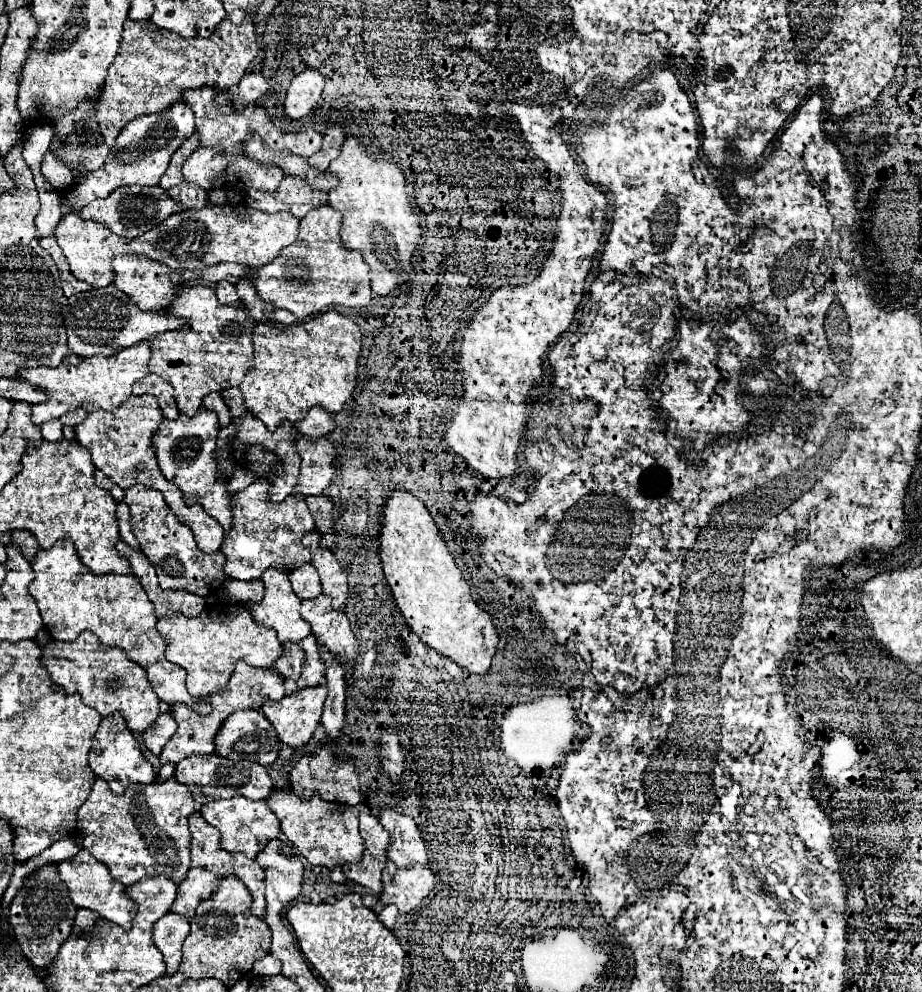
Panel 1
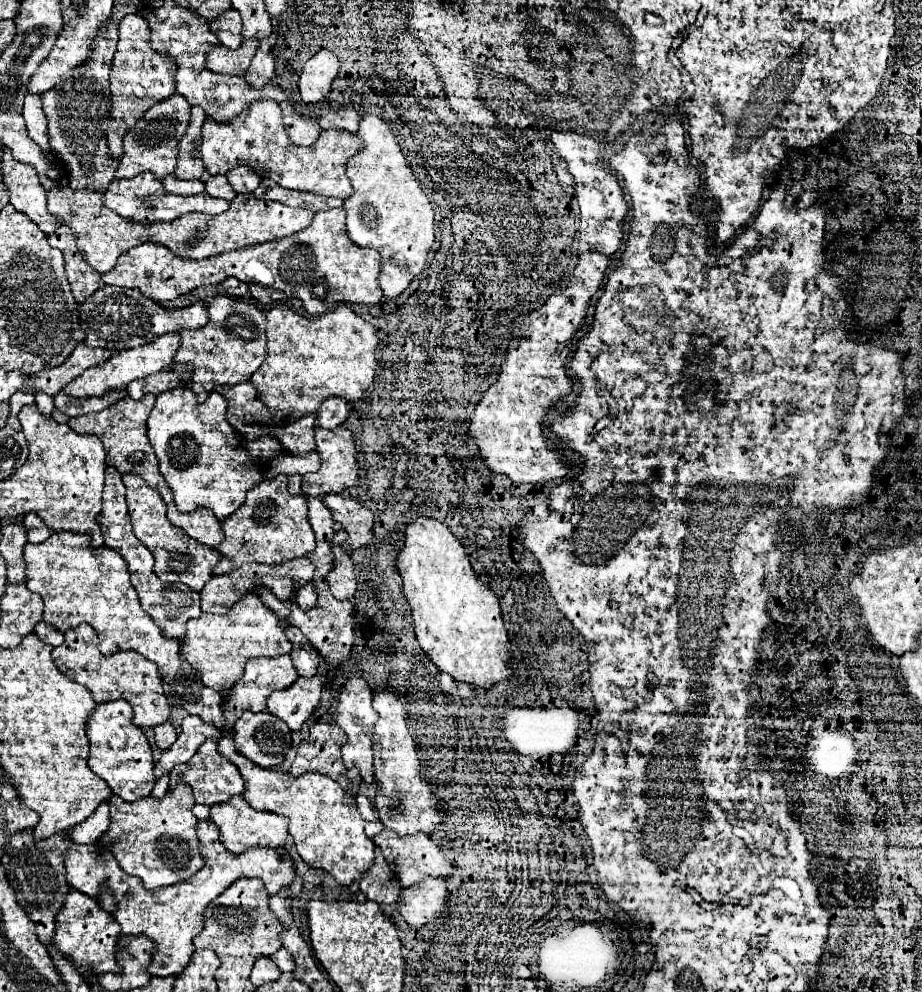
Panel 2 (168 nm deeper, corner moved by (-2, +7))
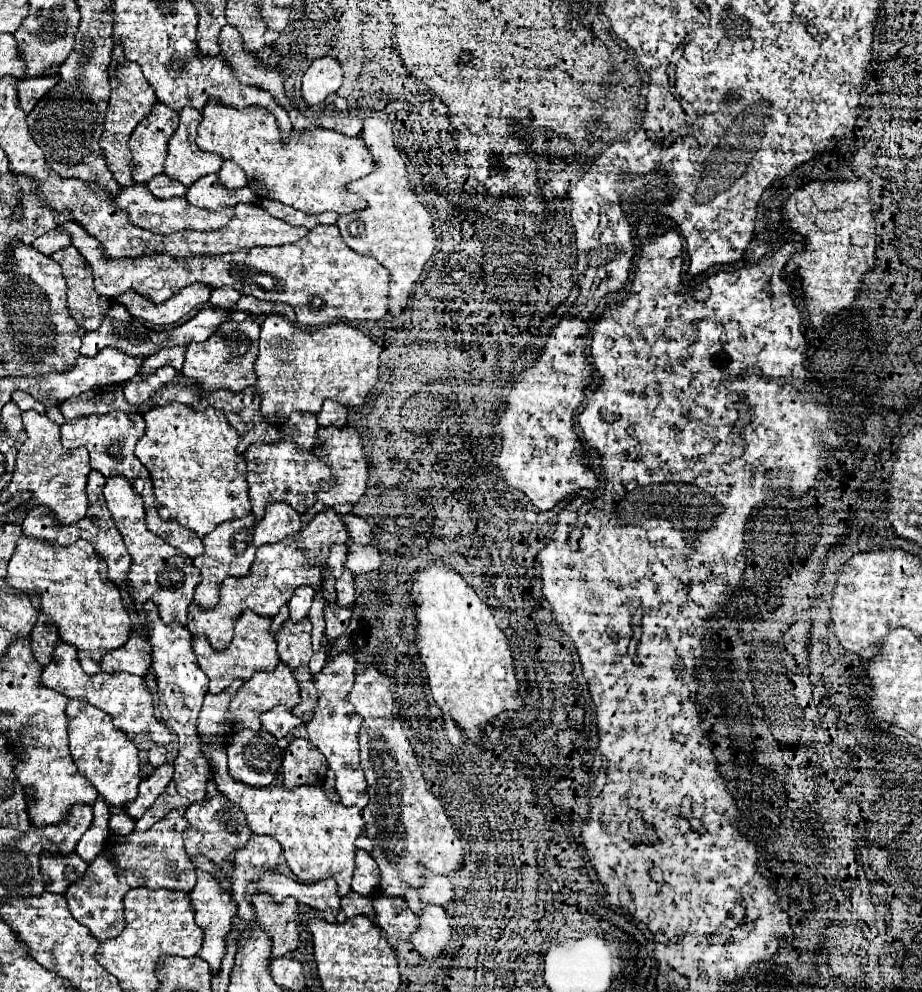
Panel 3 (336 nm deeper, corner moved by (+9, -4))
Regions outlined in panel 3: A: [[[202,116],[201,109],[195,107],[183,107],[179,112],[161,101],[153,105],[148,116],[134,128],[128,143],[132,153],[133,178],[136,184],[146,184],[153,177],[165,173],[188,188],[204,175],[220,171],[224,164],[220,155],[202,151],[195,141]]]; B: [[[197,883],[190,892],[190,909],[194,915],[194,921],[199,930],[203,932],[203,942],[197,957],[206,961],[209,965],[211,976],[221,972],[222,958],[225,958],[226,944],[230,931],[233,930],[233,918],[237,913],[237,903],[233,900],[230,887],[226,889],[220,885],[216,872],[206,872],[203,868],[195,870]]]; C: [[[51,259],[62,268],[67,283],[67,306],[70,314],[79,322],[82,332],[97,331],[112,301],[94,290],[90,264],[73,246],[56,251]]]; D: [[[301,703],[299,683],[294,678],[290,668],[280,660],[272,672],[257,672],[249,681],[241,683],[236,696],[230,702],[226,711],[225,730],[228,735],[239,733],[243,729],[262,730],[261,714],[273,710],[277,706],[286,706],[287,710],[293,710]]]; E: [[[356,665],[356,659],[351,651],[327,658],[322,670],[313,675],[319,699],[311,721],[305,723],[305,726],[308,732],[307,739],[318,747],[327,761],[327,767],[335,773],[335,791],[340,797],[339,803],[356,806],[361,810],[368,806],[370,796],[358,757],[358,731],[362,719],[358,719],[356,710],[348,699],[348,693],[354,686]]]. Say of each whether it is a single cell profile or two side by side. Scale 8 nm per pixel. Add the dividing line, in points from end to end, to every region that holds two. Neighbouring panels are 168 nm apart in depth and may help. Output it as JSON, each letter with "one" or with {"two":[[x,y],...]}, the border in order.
{"A":{"two":[[179,112],[177,129],[166,145],[167,154],[164,159],[163,172]]},"B":"one","C":"one","D":"one","E":"one"}

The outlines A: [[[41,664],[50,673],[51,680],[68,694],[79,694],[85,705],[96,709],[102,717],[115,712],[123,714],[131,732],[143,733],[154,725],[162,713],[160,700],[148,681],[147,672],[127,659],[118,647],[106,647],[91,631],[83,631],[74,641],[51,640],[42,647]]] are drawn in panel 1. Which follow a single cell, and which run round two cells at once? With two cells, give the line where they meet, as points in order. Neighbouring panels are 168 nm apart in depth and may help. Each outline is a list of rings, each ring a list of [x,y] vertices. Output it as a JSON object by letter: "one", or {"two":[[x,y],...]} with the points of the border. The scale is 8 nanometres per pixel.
{"A":"one"}

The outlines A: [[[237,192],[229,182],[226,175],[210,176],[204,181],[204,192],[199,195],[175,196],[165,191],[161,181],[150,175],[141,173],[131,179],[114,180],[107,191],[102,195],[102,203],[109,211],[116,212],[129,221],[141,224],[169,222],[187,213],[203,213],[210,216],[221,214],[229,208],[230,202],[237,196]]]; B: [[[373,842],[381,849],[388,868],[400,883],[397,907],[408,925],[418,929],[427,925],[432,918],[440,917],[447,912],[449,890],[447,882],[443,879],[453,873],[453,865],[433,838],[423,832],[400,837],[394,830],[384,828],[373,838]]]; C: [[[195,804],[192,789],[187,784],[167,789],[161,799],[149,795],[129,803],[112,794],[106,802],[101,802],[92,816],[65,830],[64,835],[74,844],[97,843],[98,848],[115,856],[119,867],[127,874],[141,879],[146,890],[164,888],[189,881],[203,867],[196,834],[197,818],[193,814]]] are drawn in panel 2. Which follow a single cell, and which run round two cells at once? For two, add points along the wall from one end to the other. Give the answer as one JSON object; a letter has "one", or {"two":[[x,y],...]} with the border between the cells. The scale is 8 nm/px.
{"A":{"two":[[204,191],[215,197],[221,197],[229,203]]},"B":{"two":[[443,878],[426,875],[417,883],[400,887]]},"C":{"two":[[106,800],[108,806],[108,825],[96,842]]}}

